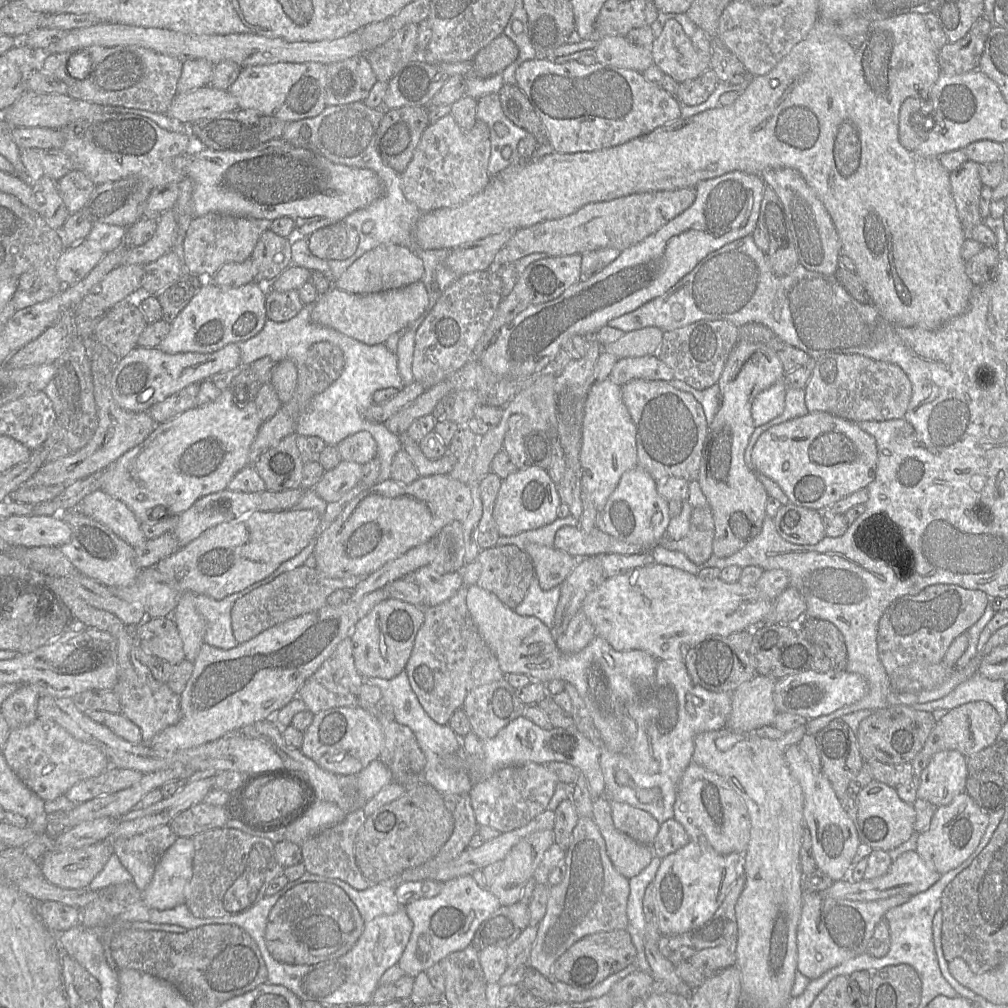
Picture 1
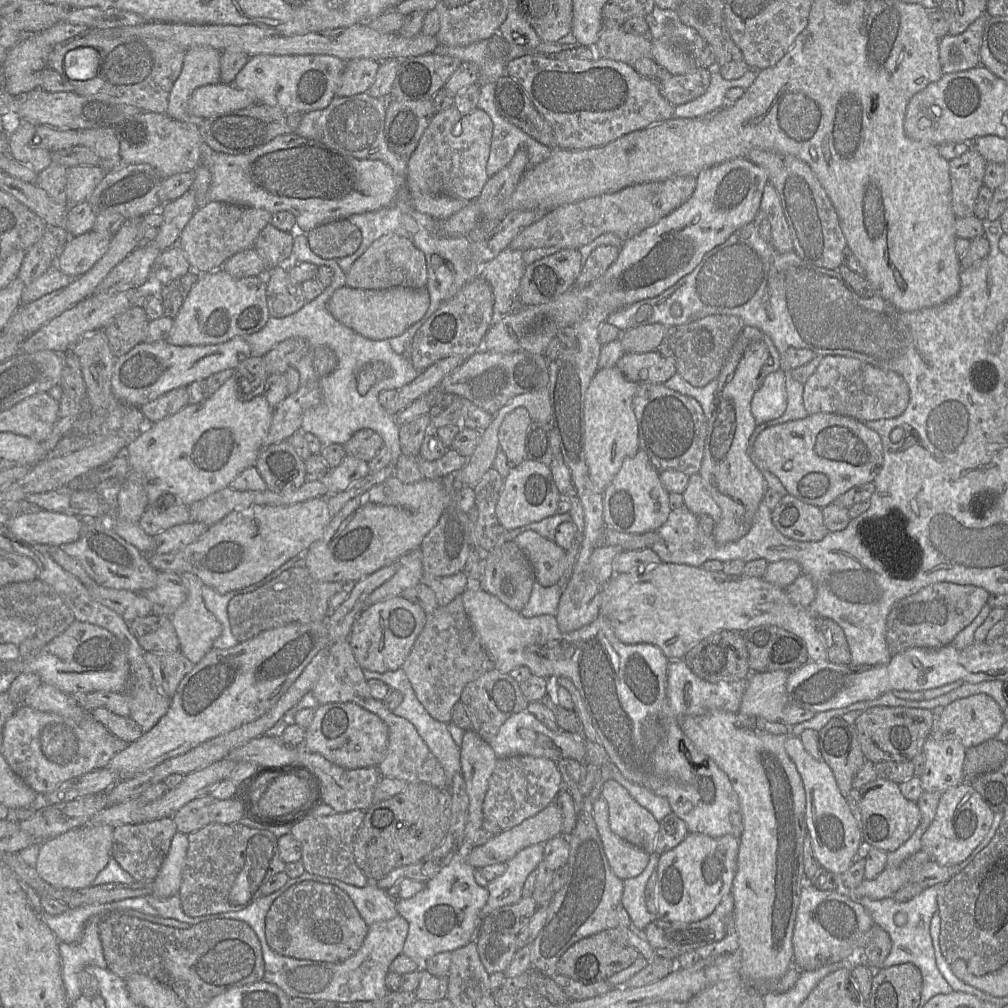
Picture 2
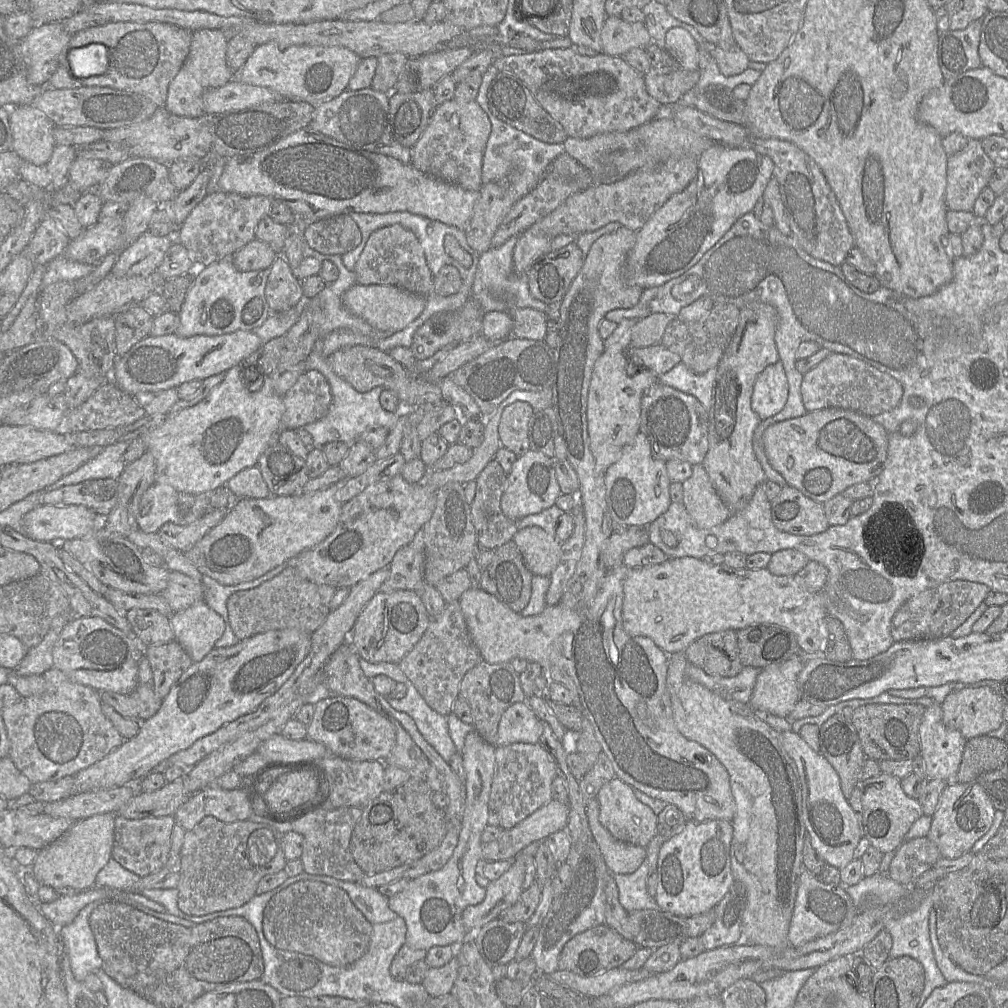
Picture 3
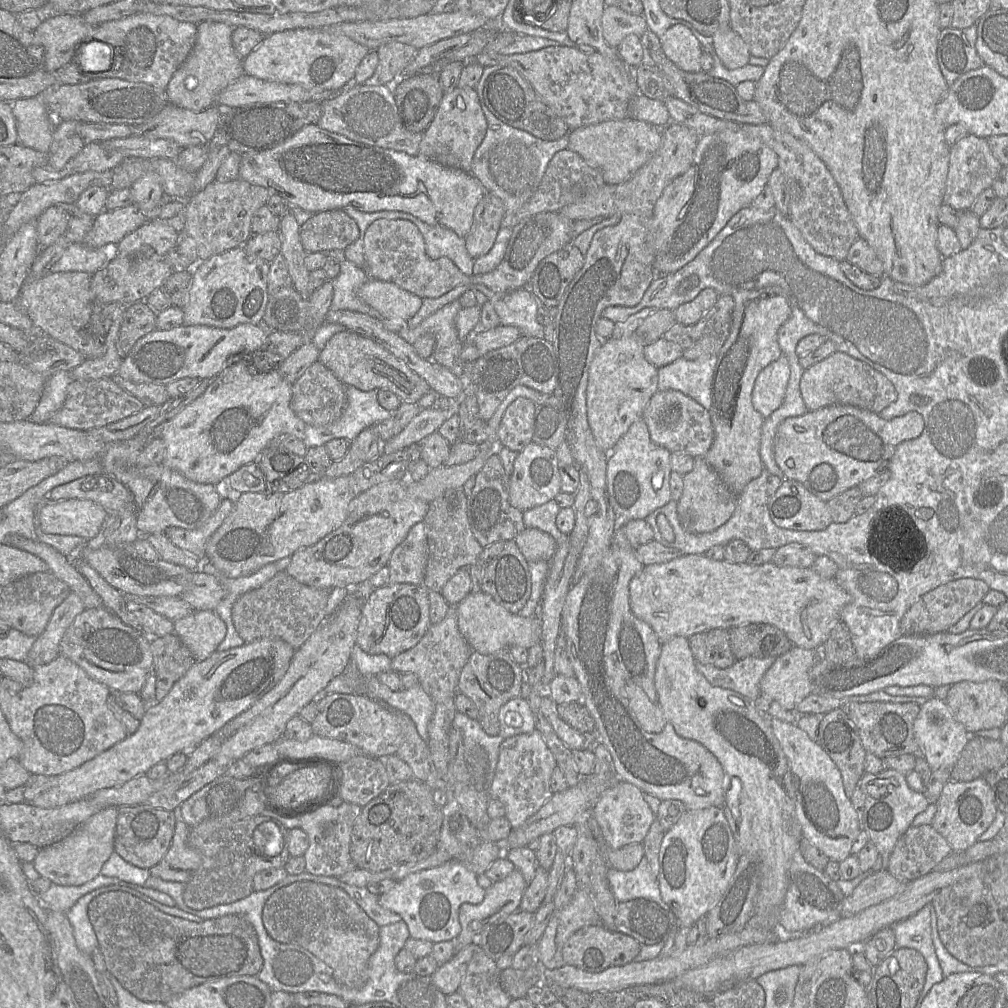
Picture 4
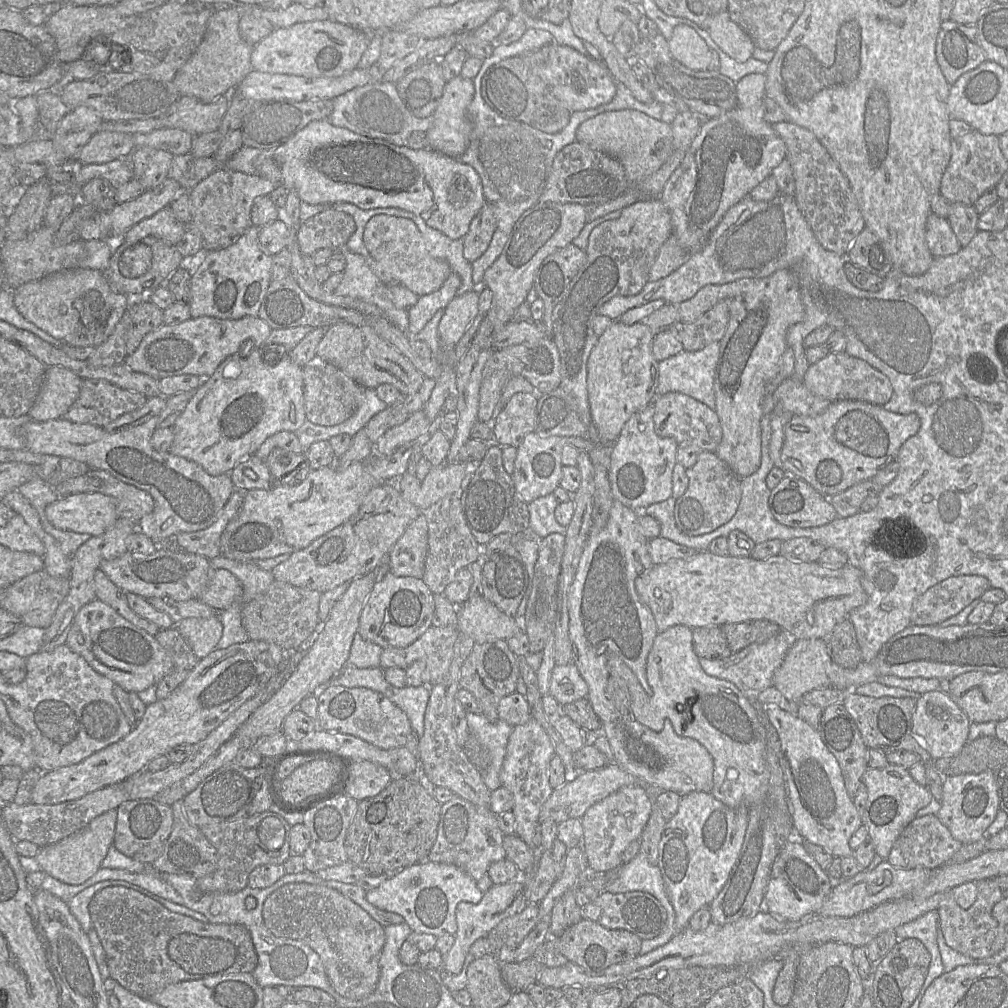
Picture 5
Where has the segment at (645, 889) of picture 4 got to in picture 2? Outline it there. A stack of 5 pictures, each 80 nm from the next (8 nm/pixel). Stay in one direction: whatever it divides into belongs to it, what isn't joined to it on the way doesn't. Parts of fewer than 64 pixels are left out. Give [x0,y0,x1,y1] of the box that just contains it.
[622,853,659,931]

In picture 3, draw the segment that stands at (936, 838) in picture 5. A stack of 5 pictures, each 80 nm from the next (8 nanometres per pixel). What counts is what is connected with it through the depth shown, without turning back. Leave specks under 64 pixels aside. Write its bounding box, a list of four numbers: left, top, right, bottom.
[887,836,940,887]

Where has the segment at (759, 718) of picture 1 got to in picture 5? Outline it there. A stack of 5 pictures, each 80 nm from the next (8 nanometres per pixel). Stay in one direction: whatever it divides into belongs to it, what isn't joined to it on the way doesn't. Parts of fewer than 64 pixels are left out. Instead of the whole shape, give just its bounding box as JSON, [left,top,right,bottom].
[773,639,831,702]

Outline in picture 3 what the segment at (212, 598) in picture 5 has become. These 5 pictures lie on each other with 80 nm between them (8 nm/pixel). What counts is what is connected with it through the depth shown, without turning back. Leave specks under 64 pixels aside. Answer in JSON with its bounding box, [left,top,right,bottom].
[160,571,204,613]

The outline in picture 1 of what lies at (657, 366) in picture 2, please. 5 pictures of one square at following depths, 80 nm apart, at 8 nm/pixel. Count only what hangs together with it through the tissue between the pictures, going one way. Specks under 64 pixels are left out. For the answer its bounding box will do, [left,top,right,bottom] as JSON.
[608,355,673,386]

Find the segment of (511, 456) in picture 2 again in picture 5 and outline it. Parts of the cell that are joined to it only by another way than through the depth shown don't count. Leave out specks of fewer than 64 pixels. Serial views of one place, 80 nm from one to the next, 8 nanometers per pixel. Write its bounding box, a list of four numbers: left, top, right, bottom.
[492,393,537,448]

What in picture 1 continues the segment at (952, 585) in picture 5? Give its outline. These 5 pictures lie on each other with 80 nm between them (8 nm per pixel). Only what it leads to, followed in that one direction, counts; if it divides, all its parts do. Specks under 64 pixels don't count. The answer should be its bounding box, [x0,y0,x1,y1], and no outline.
[877,584,989,693]

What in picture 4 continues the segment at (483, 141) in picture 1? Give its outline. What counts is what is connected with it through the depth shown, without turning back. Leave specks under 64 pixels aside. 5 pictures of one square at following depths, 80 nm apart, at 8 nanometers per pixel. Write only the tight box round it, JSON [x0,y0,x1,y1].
[419,87,487,171]

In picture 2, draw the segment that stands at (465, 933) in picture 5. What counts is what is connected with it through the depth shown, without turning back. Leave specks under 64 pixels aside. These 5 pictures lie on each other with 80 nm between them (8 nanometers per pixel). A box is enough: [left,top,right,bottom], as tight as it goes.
[480,843,544,920]

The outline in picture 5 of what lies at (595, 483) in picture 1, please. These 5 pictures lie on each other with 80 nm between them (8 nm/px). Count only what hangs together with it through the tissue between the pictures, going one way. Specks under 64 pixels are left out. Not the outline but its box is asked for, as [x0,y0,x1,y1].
[587,320,658,445]

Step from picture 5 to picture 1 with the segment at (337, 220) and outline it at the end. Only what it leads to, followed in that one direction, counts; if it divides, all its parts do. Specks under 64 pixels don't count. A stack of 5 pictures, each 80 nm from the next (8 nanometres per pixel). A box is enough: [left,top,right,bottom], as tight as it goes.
[307,221,359,260]

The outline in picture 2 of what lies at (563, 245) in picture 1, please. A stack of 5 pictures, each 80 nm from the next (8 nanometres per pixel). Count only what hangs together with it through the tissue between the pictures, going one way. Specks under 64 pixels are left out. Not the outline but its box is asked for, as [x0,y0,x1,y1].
[508,176,695,252]

